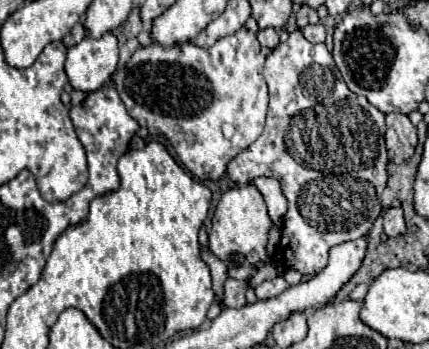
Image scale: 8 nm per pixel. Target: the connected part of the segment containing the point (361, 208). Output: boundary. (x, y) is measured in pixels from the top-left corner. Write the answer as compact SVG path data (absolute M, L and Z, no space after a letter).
M300 31L290 33L288 41L280 43L266 57L264 79L270 93L266 127L248 149L228 163L228 177L238 185L248 185L256 177L272 177L280 181L288 211L282 217L282 239L274 259L284 269L314 275L324 269L330 247L366 235L382 211L382 191L388 181L384 113L370 105L366 97L354 95L344 85L326 45L308 43Z

